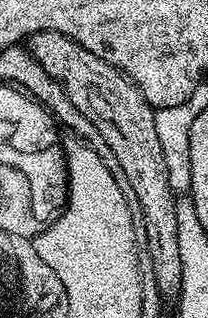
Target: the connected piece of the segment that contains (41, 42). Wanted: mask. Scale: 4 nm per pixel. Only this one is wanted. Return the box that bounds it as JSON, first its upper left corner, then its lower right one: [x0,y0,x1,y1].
[30,31,182,301]

